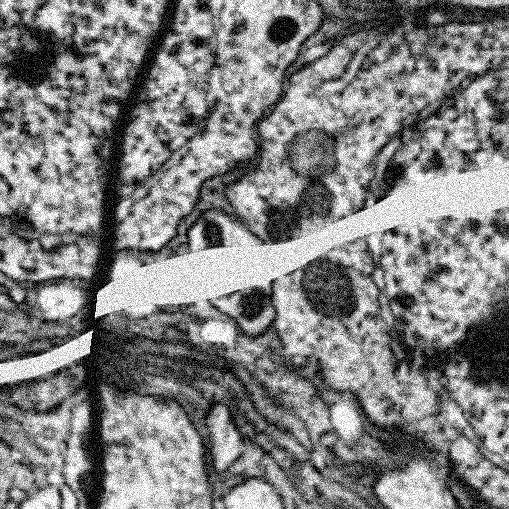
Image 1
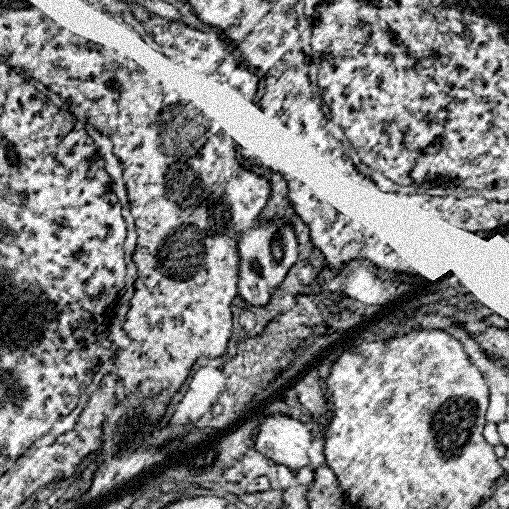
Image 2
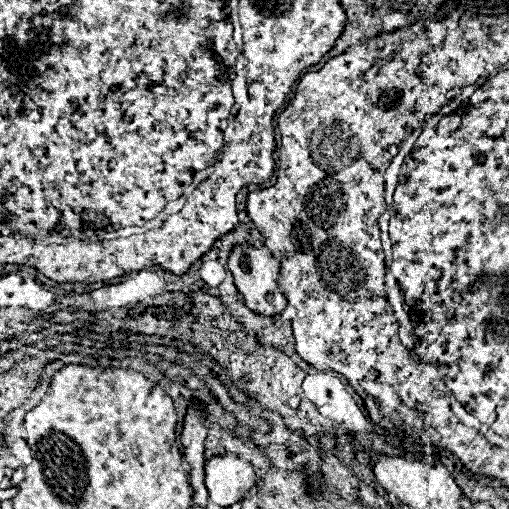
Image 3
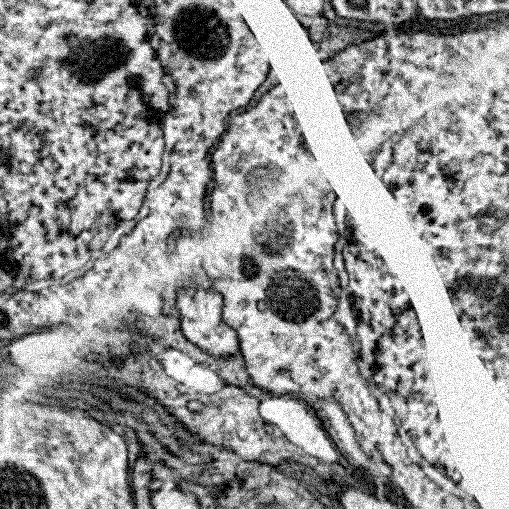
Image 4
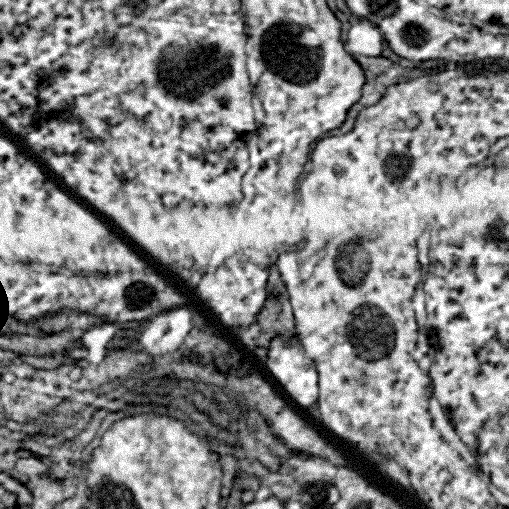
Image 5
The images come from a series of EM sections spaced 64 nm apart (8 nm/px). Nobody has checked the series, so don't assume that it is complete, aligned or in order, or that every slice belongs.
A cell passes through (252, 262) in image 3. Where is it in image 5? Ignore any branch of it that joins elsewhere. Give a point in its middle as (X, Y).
(287, 358)

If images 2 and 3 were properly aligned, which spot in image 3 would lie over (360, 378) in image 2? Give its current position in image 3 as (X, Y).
(148, 404)

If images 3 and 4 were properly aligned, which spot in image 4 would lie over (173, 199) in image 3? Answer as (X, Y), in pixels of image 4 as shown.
(100, 243)

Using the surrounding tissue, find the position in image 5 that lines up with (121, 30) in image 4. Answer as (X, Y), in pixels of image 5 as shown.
(219, 44)

